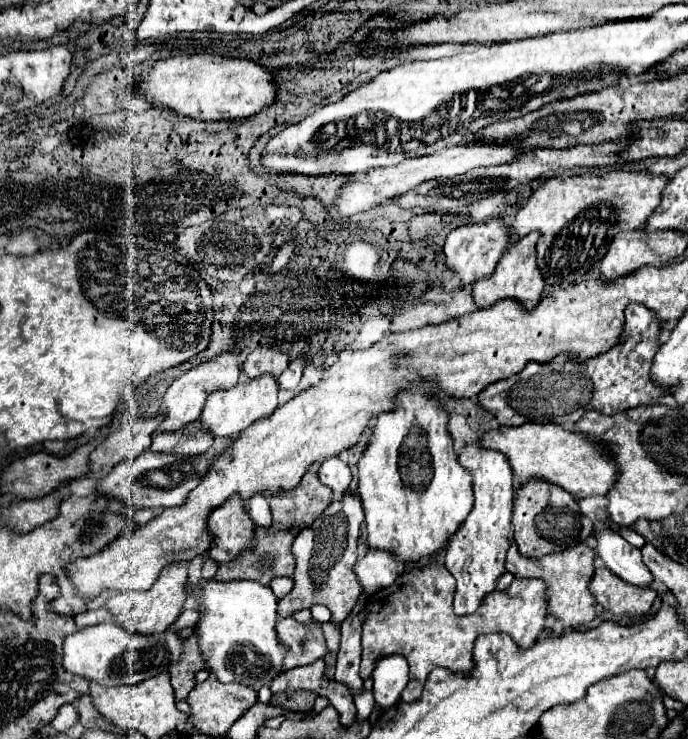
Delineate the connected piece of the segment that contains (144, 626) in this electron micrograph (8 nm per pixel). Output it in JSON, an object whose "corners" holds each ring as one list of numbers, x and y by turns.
{"corners":[[175,562,163,568,159,580,145,592,119,592,113,594,105,608,115,614,117,622,123,624,129,632,163,632,167,630,177,616,183,612,183,604,189,594,189,562]]}

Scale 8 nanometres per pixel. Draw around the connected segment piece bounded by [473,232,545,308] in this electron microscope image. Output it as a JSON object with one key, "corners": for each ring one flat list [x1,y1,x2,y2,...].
{"corners":[[531,232,531,234,523,236,523,238,519,238,517,242,513,242,503,252,503,256,501,256,499,266,495,268,495,272,489,278,477,280,473,284,473,298,475,298,475,302,477,302,479,308,493,306,497,300,503,300,503,298,515,298,523,306,533,308,541,300,541,292,543,292,543,286,545,286,545,278,543,278,543,274,541,274,541,270,537,266,535,246,537,246,539,238,541,238,539,232]]}

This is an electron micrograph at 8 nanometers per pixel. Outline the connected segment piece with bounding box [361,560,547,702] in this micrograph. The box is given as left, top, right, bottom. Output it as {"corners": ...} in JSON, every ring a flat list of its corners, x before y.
{"corners":[[441,560,403,572,389,588,379,590,367,598,367,620,363,624,363,660,361,678,369,678,377,656,401,654,409,662,411,678,401,694,403,702,417,700,421,696,427,674,435,666,467,672,473,668,473,642,479,634,507,632,521,646,529,648,545,630,547,616,547,584,541,578,513,580,505,592,491,592,483,598,481,606,469,616,457,616,453,612,453,592,456,580,441,564]]}

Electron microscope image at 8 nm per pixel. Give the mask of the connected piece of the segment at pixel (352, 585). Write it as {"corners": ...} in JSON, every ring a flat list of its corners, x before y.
{"corners":[[343,494,341,500,335,500,321,516,321,522,315,520,311,528,299,532,293,542,293,554,297,560,295,566,295,584,293,590,279,600,279,616,291,616,301,608,309,608,313,604,325,604,331,610,331,622,339,628,347,618,357,598,361,596,361,586,353,572,353,566,359,558,357,554,357,538,363,522,363,504,357,494]]}

